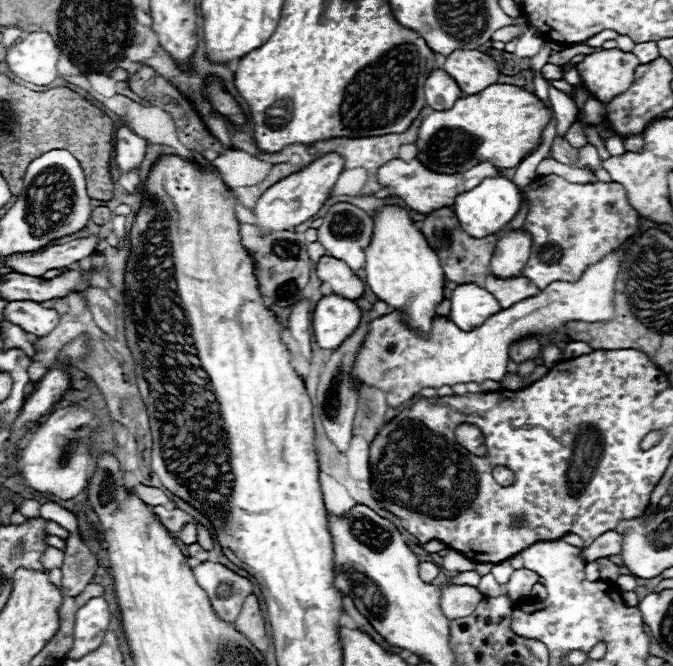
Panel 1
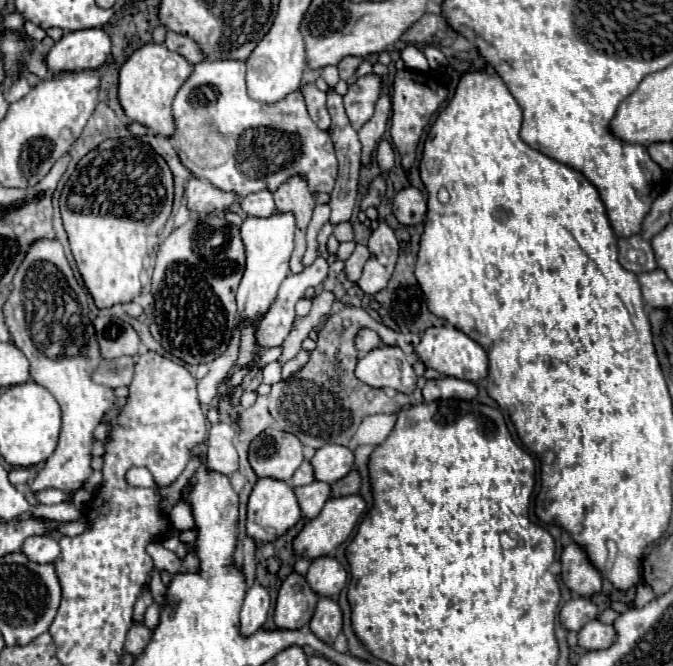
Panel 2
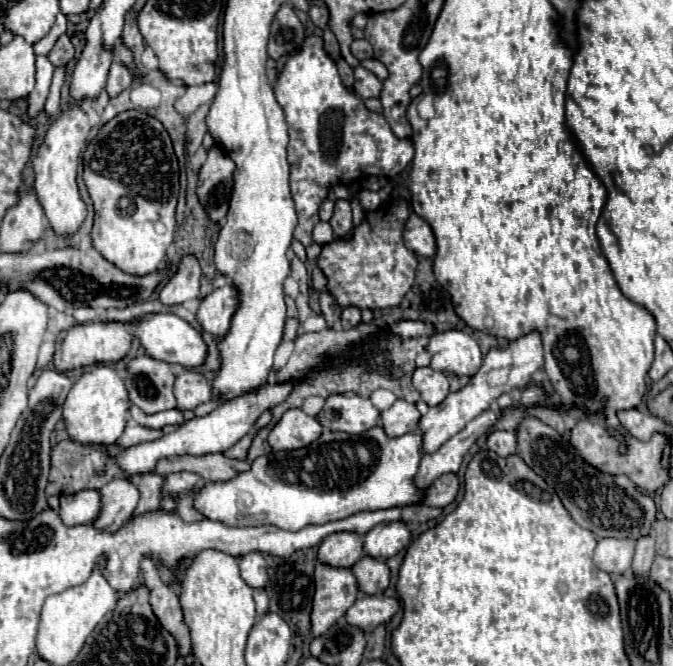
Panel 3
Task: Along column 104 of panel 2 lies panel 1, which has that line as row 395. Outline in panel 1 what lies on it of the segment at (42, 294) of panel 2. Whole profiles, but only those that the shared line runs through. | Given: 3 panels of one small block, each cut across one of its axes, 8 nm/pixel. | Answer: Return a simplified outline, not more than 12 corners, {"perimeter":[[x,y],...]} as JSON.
{"perimeter":[[622,250],[470,332],[372,320],[354,374],[388,406],[506,374],[508,348],[614,318]]}

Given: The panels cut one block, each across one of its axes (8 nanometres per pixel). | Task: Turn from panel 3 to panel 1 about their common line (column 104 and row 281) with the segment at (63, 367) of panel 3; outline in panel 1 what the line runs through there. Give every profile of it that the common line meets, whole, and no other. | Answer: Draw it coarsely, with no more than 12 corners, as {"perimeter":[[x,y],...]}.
{"perimeter":[[318,260],[322,296],[358,300],[364,282],[342,260]]}

